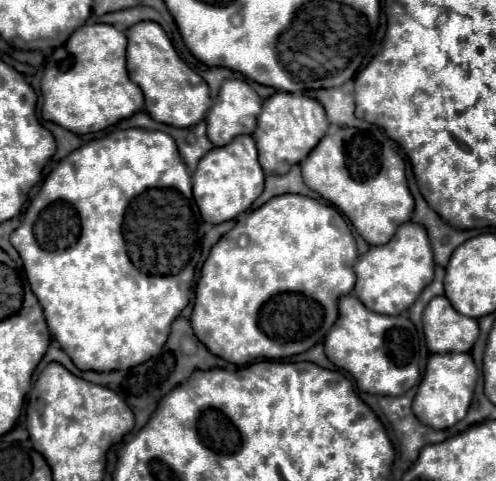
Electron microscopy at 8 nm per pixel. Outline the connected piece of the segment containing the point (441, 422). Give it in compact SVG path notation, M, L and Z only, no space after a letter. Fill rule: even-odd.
M467 352L431 354L425 366L425 376L413 400L413 412L415 416L419 416L419 420L423 420L423 424L431 428L439 428L439 430L449 428L465 418L473 398L475 384L477 384L477 366Z

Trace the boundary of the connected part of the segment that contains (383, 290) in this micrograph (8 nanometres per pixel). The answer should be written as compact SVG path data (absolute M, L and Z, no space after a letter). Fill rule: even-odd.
M405 222L397 228L395 236L387 244L373 246L363 256L359 256L357 264L353 266L357 276L355 296L359 296L359 300L363 300L363 304L367 304L367 308L373 312L389 316L401 314L433 280L433 266L433 250L425 226Z

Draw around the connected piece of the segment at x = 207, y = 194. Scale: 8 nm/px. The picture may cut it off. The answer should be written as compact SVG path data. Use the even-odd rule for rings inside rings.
M237 136L229 144L213 148L199 160L199 166L191 179L193 198L205 222L221 224L225 220L237 218L251 208L265 188L265 174L257 160L255 140L251 136Z

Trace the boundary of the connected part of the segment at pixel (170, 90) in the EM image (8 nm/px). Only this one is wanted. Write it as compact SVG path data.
M145 20L131 26L127 38L127 70L131 80L143 90L147 114L155 122L175 128L189 128L201 122L211 106L209 86L177 56L165 30L157 22Z

